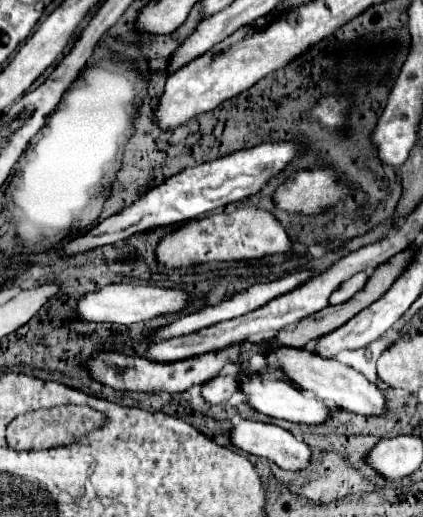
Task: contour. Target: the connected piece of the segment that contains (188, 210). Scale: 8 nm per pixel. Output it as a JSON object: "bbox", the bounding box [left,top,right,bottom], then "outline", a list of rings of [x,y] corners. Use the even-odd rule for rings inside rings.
{"bbox":[61,143,297,255],"outline":[[[263,143],[263,145],[251,147],[251,149],[233,153],[231,157],[221,157],[221,159],[203,163],[195,169],[185,169],[183,173],[177,173],[175,177],[171,177],[171,181],[165,181],[163,185],[151,189],[151,193],[139,197],[139,201],[129,205],[125,211],[105,219],[95,229],[87,231],[85,235],[71,241],[61,253],[77,255],[77,253],[83,253],[83,251],[89,251],[95,247],[119,243],[119,241],[131,237],[133,233],[141,233],[141,231],[147,231],[157,225],[185,223],[197,215],[223,207],[231,201],[249,197],[249,195],[257,193],[269,181],[269,177],[273,177],[277,171],[281,171],[295,155],[297,155],[295,143]],[[225,183],[231,183],[231,185],[223,189]]]}

